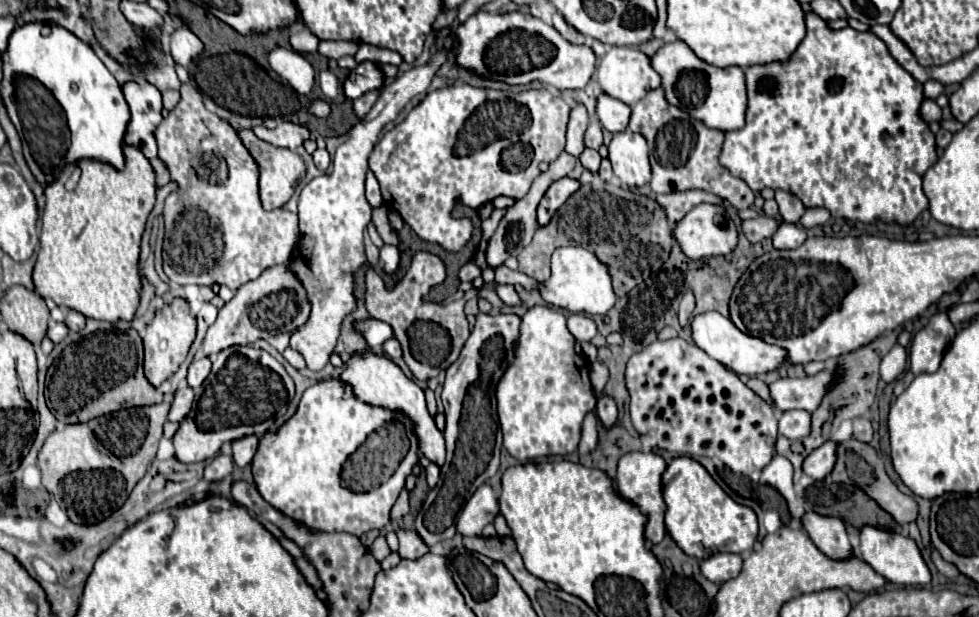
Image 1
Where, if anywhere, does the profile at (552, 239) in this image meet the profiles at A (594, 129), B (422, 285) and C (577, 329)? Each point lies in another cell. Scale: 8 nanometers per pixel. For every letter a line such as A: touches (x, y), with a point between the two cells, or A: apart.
A: apart
B: apart
C: apart

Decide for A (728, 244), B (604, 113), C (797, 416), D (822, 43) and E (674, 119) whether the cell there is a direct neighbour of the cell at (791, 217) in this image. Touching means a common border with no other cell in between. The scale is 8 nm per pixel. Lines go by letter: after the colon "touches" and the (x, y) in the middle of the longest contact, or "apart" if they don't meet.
A: apart
B: apart
C: apart
D: touches (793, 195)
E: apart

